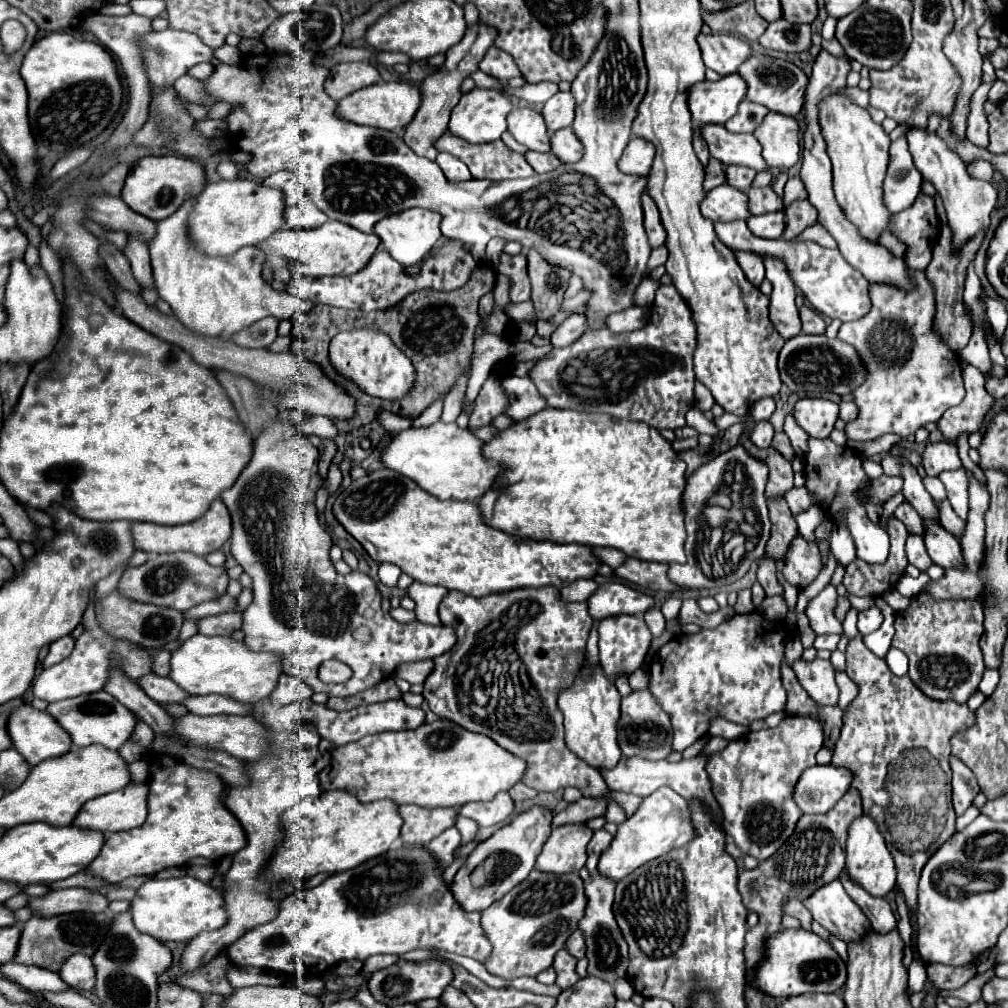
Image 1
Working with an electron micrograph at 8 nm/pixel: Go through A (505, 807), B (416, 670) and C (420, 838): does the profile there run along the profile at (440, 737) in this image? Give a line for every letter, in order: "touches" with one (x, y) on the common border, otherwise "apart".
A: touches (481, 800)
B: apart
C: touches (428, 807)

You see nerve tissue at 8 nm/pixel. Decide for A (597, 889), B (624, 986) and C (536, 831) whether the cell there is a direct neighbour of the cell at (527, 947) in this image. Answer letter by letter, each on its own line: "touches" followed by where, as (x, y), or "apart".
A: touches (586, 904)
B: apart
C: touches (508, 891)

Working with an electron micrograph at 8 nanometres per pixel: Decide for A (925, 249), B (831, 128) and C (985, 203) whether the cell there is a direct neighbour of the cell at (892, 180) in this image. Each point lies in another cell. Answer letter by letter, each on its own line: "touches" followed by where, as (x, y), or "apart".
A: touches (909, 206)
B: touches (884, 179)
C: touches (912, 159)

